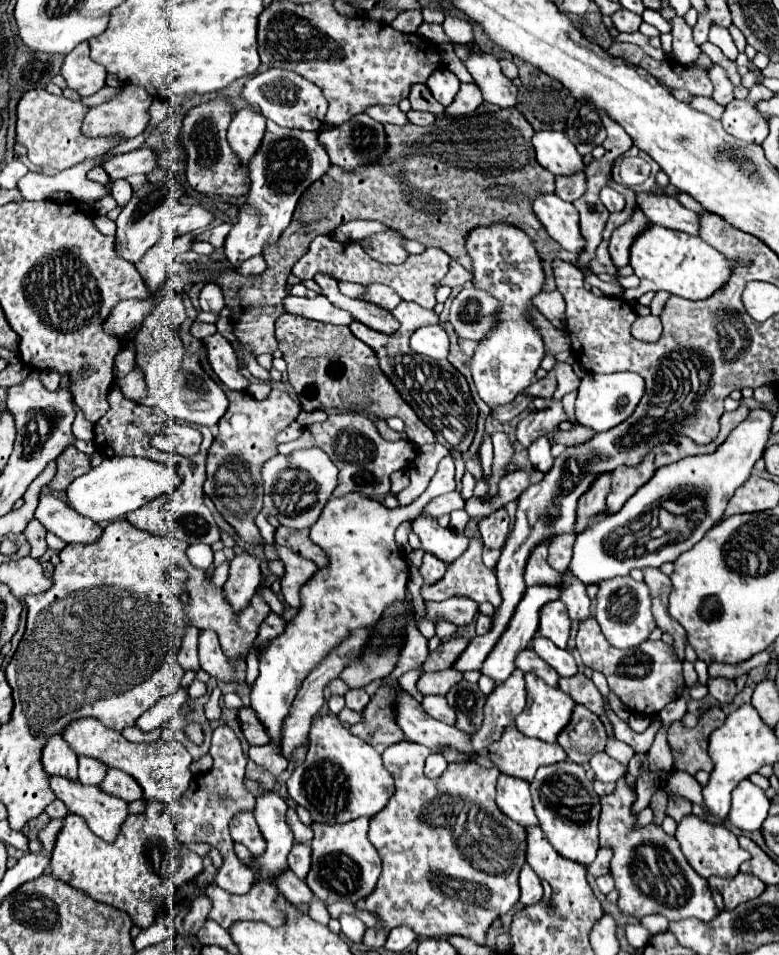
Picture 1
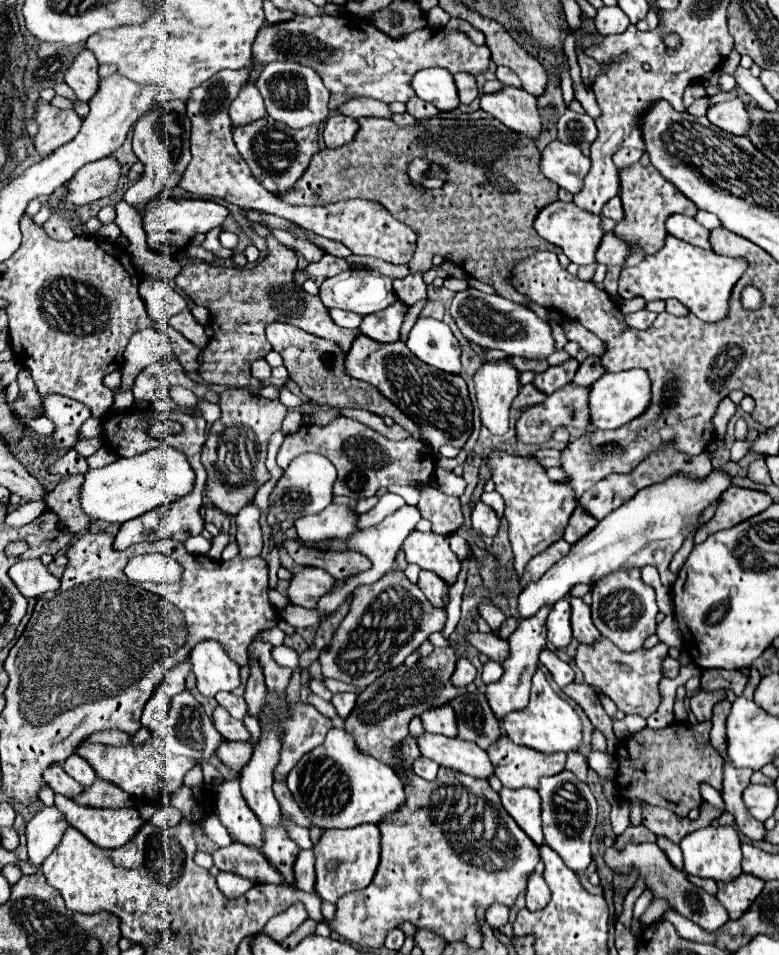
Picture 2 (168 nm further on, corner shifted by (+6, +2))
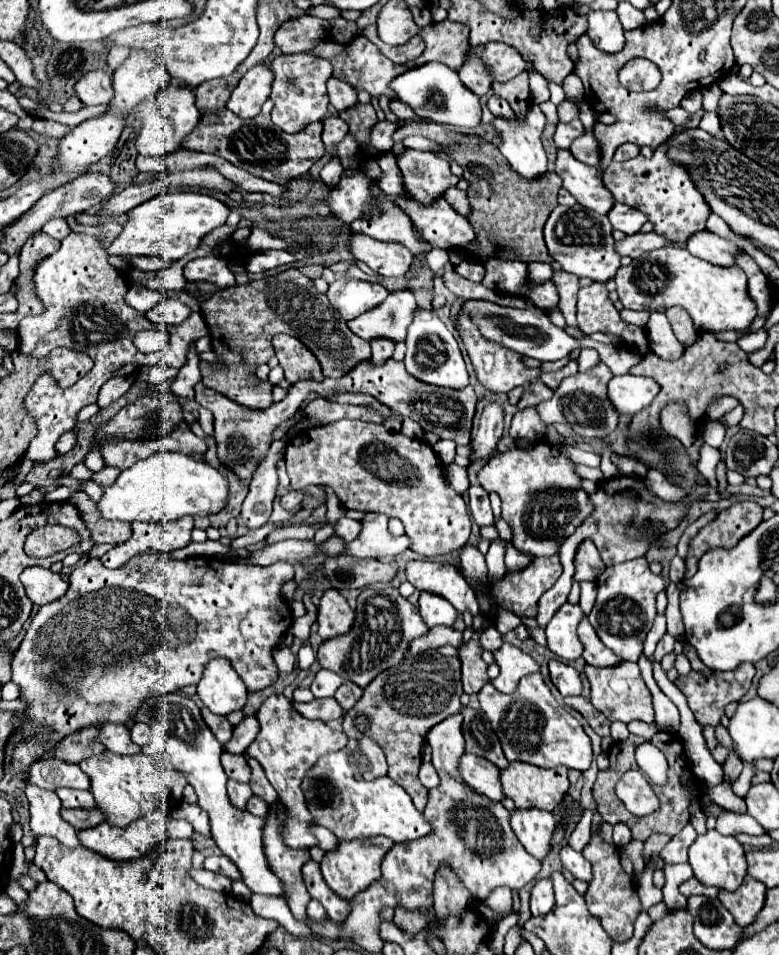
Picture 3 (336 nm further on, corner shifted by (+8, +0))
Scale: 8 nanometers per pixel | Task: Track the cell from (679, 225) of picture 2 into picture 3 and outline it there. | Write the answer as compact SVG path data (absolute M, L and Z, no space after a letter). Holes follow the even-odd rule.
M708 230L692 234L686 242L686 250L716 266L734 266L736 256L744 254L744 250L738 244L726 238L720 238Z

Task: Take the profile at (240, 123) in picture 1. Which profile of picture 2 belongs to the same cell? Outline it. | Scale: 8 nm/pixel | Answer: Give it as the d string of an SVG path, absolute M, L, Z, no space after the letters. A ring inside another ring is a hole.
M252 82L244 84L244 88L240 90L238 98L232 102L230 106L230 120L232 120L232 126L238 128L238 126L244 126L244 124L250 124L254 120L260 120L266 116L266 108L262 104L262 96L260 92L254 88Z

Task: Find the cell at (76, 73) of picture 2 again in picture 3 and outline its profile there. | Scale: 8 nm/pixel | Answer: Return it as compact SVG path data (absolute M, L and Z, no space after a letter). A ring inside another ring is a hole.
M94 70L92 74L86 74L84 78L80 78L80 82L76 84L76 94L86 106L108 104L110 98L114 96L112 76L106 72Z

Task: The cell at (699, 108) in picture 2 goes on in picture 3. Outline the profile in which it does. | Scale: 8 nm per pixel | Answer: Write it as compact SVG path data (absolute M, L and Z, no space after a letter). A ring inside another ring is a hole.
M672 108L672 110L666 110L666 114L664 114L670 122L674 122L674 124L684 124L688 118L690 118L690 114L684 110L684 108Z

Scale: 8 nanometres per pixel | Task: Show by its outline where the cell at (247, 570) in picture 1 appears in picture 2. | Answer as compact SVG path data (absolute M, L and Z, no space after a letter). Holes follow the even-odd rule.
M248 504L238 516L236 516L236 542L238 542L238 556L242 558L254 558L262 552L262 532L260 532L260 512L254 508L254 504Z

